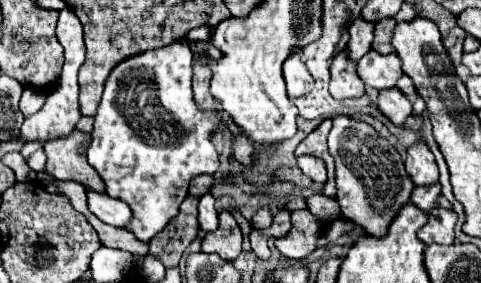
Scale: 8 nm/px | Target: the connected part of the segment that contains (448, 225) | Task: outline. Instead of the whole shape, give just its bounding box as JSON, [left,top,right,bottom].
[418,209,456,245]

